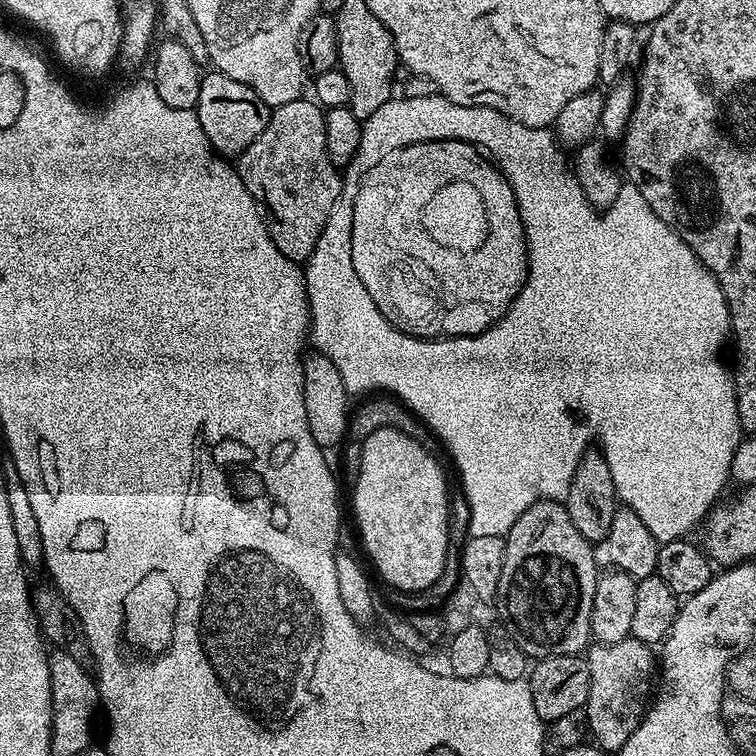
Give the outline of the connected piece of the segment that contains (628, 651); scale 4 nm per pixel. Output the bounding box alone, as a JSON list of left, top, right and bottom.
[586,638,658,754]

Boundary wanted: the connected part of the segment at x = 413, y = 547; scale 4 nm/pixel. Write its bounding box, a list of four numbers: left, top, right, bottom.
[352,428,450,594]

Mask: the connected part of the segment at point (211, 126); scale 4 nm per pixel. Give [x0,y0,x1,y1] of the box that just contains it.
[194,70,270,158]

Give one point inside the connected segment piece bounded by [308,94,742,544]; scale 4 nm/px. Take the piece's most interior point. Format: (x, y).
(617, 338)

